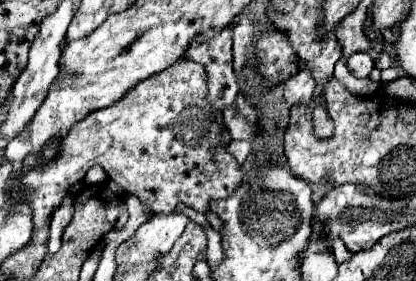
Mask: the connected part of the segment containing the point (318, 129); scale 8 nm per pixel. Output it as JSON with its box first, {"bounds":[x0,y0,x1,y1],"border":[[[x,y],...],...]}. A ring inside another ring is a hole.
{"bounds":[313,106,333,138],"border":[[[315,106],[313,108],[313,120],[315,120],[315,134],[317,134],[317,138],[333,136],[333,124],[331,124],[329,116],[325,114],[323,106]]]}

